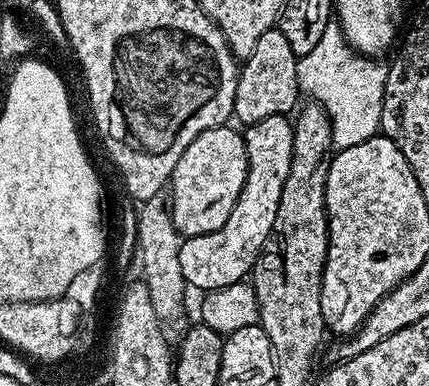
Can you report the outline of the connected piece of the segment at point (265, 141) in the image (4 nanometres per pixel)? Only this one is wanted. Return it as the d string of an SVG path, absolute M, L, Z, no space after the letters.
M284 115L263 117L263 121L248 124L244 128L247 145L247 177L243 189L239 193L239 201L235 201L235 209L231 209L231 217L223 221L219 229L211 233L188 236L181 245L181 264L183 277L190 288L198 287L198 292L223 289L229 283L240 283L253 270L253 262L260 255L261 245L267 241L271 233L271 225L275 225L275 213L279 209L279 197L283 193L283 181L287 181L287 173L291 169L291 153L293 152L293 125Z

